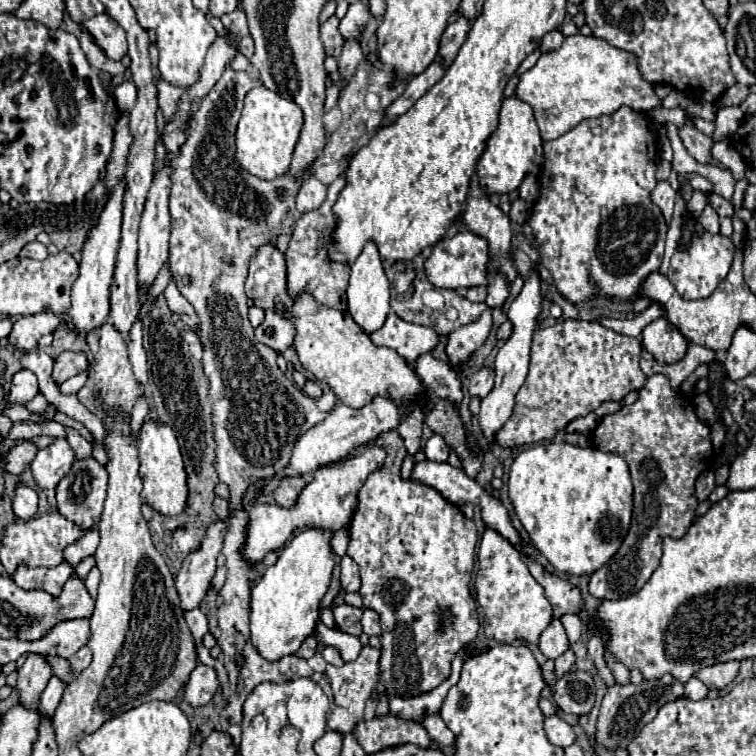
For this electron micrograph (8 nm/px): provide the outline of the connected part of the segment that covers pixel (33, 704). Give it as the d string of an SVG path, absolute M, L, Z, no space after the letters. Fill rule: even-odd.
M29 653L27 661L23 663L23 667L17 673L19 673L19 677L17 677L15 689L19 693L19 703L25 709L37 709L39 697L53 675L45 657L37 655L37 653Z

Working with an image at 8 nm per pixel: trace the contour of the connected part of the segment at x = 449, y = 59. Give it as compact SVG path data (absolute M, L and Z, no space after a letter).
M459 13L459 19L447 25L435 61L445 61L445 67L449 67L453 63L453 57L459 53L459 47L465 43L469 29L471 29L471 21L463 13Z

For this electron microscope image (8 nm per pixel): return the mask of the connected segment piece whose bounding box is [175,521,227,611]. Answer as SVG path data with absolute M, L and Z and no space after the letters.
M223 521L209 525L207 537L201 543L201 549L185 557L183 567L175 577L175 589L183 611L197 609L201 599L205 597L207 587L211 585L211 579L217 569L217 557L223 547L225 531L227 531L227 523Z

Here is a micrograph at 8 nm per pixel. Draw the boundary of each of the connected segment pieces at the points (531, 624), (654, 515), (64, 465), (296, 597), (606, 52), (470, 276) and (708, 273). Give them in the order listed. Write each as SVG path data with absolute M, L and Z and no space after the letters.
M487 529L481 537L475 591L477 601L483 607L483 629L489 639L501 643L537 643L553 619L553 609L545 599L541 585L531 577L527 565L521 561L519 551L491 529Z
M653 375L641 387L633 405L599 421L591 445L601 451L623 455L633 479L633 521L619 551L591 575L589 593L597 599L623 599L635 595L653 575L661 561L661 543L669 535L681 539L693 523L697 497L695 481L713 459L709 427L697 419L693 403L673 391L665 375Z
M55 437L55 441L49 447L39 449L35 459L31 461L31 471L37 487L55 489L61 477L69 473L73 457L75 453L65 441L65 437Z
M309 527L301 533L297 533L293 537L293 541L287 543L279 551L277 563L267 567L267 571L263 573L259 583L253 587L253 591L251 591L251 641L265 659L277 661L285 655L291 655L301 647L301 643L309 635L313 635L317 619L319 619L319 603L321 603L323 595L327 593L327 589L331 585L331 575L333 575L333 565L335 565L333 557L331 557L333 535L335 535L335 531L317 529L317 527Z
M581 33L565 37L557 51L543 53L535 67L519 77L515 93L521 101L533 107L543 141L565 135L583 119L613 115L623 105L637 113L649 113L651 109L661 107L661 99L655 95L653 83L641 77L639 63L633 53L613 47L593 35L583 37Z
M463 231L457 233L453 237L445 237L441 239L429 259L425 261L425 273L427 279L439 287L439 289L459 289L459 287L475 287L475 285L483 285L485 283L485 275L487 275L487 263L489 263L489 247L487 241Z
M705 231L705 237L697 237L697 241L693 241L691 249L675 251L675 255L671 257L671 267L669 267L667 277L675 285L679 295L685 299L709 297L731 271L733 255L735 255L735 247L731 247L731 241L727 237L711 235L709 231Z

